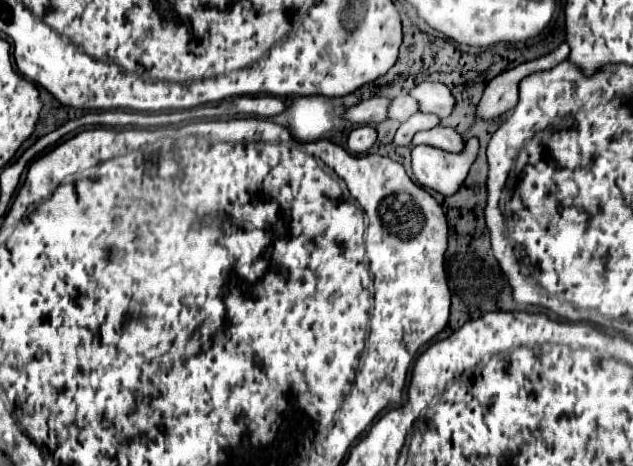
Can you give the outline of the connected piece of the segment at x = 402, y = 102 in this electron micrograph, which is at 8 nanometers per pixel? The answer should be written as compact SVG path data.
M400 96L400 98L394 98L388 106L388 118L390 120L398 120L398 122L404 122L408 116L412 116L414 112L418 112L418 104L414 98L410 96Z

